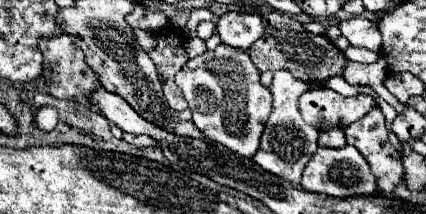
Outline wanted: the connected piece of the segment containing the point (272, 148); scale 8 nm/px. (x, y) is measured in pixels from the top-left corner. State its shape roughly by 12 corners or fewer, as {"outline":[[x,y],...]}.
{"outline":[[276,71],[254,161],[294,185],[318,149],[302,119],[308,83]]}

